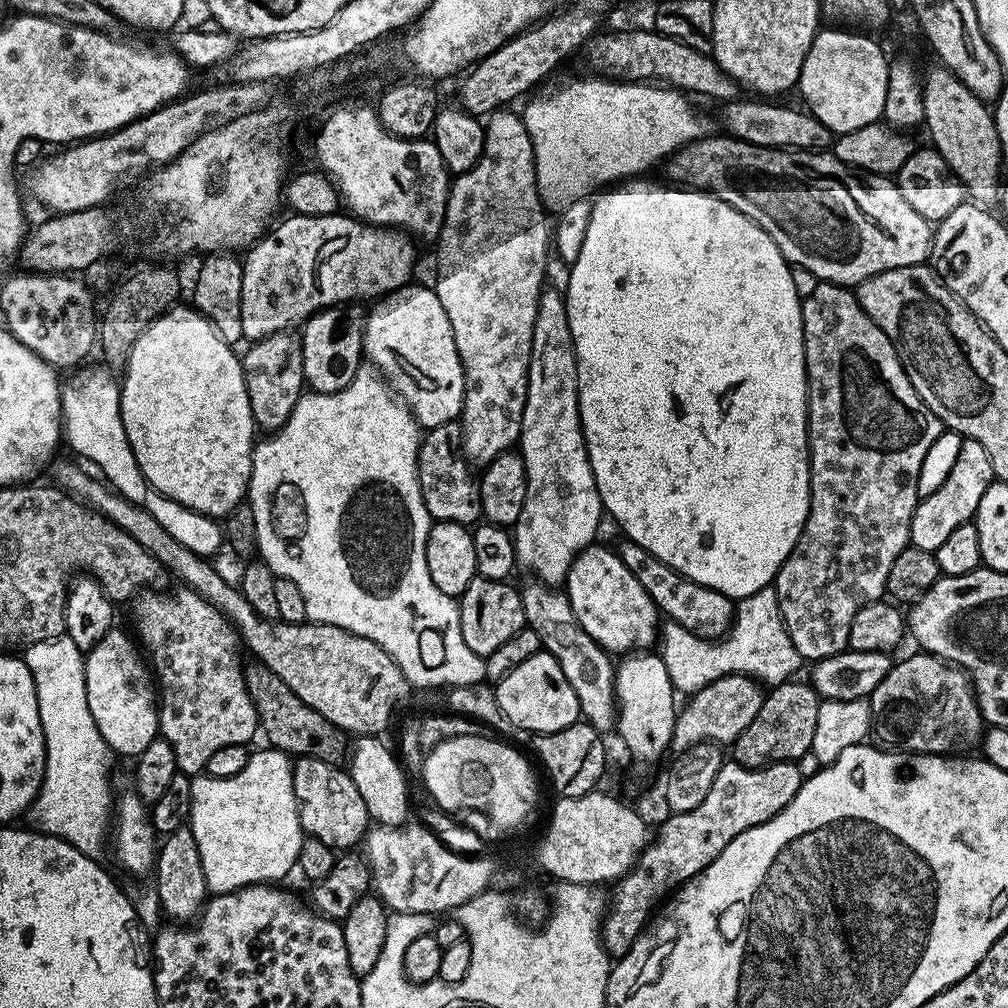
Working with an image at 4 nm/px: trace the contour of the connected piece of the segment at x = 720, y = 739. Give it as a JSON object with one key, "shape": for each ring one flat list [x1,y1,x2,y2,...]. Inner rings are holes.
{"shape":[[723,676,707,684,705,688,699,688,697,692,691,693,687,697,688,705,685,708,683,705,676,713,676,725,672,735,671,751,679,754,687,748,693,748,695,744,709,743,717,746,735,744,742,734,742,730,746,730,746,726,750,726,750,722,754,722,754,717,757,716,758,710,762,710,762,702,765,695,765,689,757,681,753,680,751,676]]}

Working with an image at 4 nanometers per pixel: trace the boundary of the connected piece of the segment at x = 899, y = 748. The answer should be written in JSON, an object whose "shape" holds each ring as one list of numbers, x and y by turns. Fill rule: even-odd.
{"shape":[[919,655,908,656,905,660,897,659,886,678,882,678,882,682,878,682,872,692,871,743,883,752,910,752,918,756,971,753,968,751,981,743,986,725,967,675,961,669,939,660,937,656]]}

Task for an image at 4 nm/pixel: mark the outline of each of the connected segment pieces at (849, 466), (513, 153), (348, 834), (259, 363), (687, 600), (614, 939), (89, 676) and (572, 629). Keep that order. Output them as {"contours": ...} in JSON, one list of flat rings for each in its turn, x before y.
{"contours":[[[817,283,814,294,803,297,800,305,802,310,802,330,804,331,804,365,808,375,808,469,810,470,810,502,808,517,802,526,802,534,794,546,794,550,786,558,786,562,778,570,774,587,778,594,778,606,784,619,786,630,790,634,790,642,794,642,794,650,798,650,801,658,808,662,825,660,848,648,850,638,850,622,854,622,854,614,863,604,870,604,885,595,888,587,890,566,894,566,894,558,909,547,912,535,910,526,914,518,914,510,922,499,920,492,920,471,942,433,942,425,936,415,922,402,920,395,914,390,906,370,896,353,896,347,886,338,886,334,862,310,856,301,855,291,838,284]],[[497,110,487,117,484,133,484,149,482,158,469,170,461,172,451,181,448,193,448,209,444,215,444,225,438,237,436,248,436,272,440,277,434,281,438,294,438,302,442,302,442,310,446,310,446,318,450,318,450,330,454,330,454,346,458,346,458,358,462,358,466,390,464,405,458,417,458,423,464,429,464,454,473,465,489,464,495,456,509,451,520,439,520,427,524,417,524,407,528,397,528,363,532,360,532,339,534,338,534,318,538,314,538,298,546,287,544,271,548,268,548,252,550,256,550,219,544,204,538,198,536,189,536,171,534,170,534,146,530,142,530,134,526,130,523,119,512,110]],[[301,756,292,765,292,777,300,826,308,836,326,842,333,850,348,850,351,849,348,848,351,844,361,843,362,837,370,827,370,817,366,810,366,802,362,802,362,794,358,794,358,786,354,786,352,777,343,767,327,764,325,760,317,760,315,756]],[[296,330,275,332,261,340,251,341,247,347,242,352,242,363,252,417,261,433,275,434,288,421,290,414,294,414,294,406,306,392,302,370,302,338]],[[624,538,621,541,620,548,618,547,621,562,626,566,626,570,630,570,630,574,634,574,634,578,638,578,638,582,642,582,642,590,646,590,646,594,650,594,657,609,663,615,665,612,671,623,690,630,690,634,703,640,718,640,732,629,732,622,736,614,733,597,713,588,702,586,698,582,678,574,678,570,666,566,666,562,654,558,654,554,650,554,650,550,638,546,632,540]],[[735,762,721,764,702,806,669,815,660,833,657,836,655,833,654,839,641,852,632,871,615,881,613,888,616,889,612,896,610,892,610,903,602,920,602,943,609,957,625,956,649,923,654,909,669,893,687,880,696,879,701,870,710,866,710,862,738,838,738,834,777,816,796,797,801,783,795,762,771,764,765,768,747,768]],[[119,630,107,632,100,642,86,653,84,673,86,674,86,702,90,702,90,714,94,714,94,726,115,755,137,758,158,737,160,714,158,692,154,687,154,676,138,647,137,641]],[[539,582,531,583,520,592,527,627,532,628,534,634,538,634,541,649,549,652,558,662,558,666,562,666,566,682,570,682,574,694,578,694,581,717,595,726,601,734,608,734,608,731,616,728,618,715,613,657,596,644,594,638,586,634,586,630,582,630,567,595,559,587]]]}

